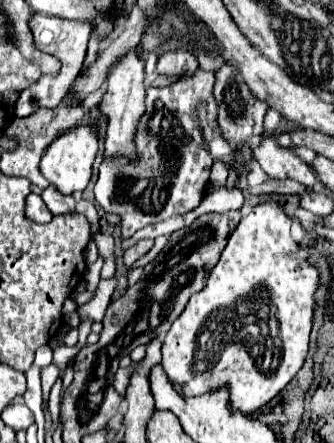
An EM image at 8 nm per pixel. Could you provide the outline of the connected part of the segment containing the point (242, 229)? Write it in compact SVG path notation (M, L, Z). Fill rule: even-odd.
M276 201L256 205L246 217L242 217L240 225L230 235L218 265L210 271L206 287L188 301L184 315L180 315L166 333L162 345L162 365L168 377L172 377L172 381L184 389L184 393L200 395L204 389L228 385L232 393L232 407L250 415L274 399L300 371L308 355L318 271L306 261L290 257L290 253L298 249L290 235L290 227L292 221Z

